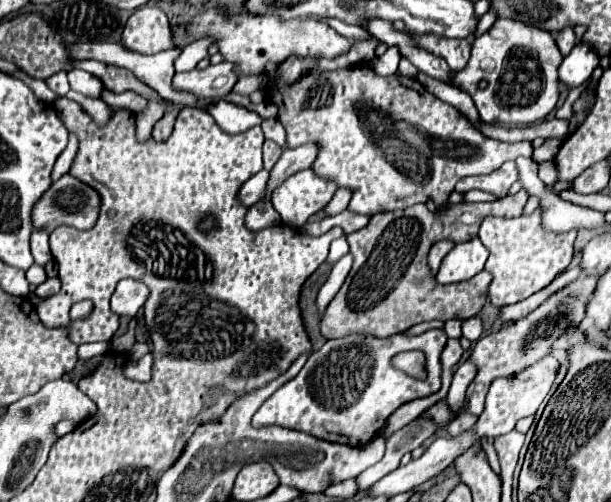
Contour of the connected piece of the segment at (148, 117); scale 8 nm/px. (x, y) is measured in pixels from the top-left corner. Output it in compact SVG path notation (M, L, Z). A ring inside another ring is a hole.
M149 101L149 105L141 113L137 113L137 117L135 117L137 139L141 143L151 141L151 137L153 137L153 125L163 117L163 113L165 113L165 107L159 105L159 103L153 103L153 101Z

